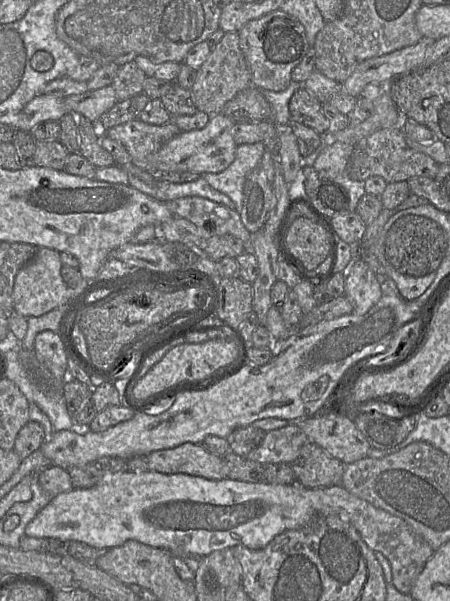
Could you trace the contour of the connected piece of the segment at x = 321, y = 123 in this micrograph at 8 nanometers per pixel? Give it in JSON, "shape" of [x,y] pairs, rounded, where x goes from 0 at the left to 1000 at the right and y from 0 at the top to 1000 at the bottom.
{"shape":[[[676,143],[647,161],[642,183],[647,200],[698,215],[711,225],[729,220],[731,203],[720,193],[716,171]]]}

